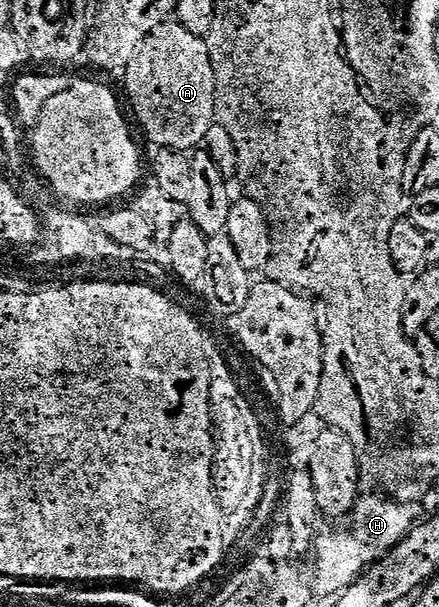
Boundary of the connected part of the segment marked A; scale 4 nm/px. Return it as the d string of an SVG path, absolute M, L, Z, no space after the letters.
M166 22L157 27L137 48L135 58L124 69L125 92L133 103L133 112L141 128L154 140L157 148L174 148L183 153L197 150L207 141L207 130L215 127L217 114L217 83L211 66L211 54L205 37L196 36L176 22Z

